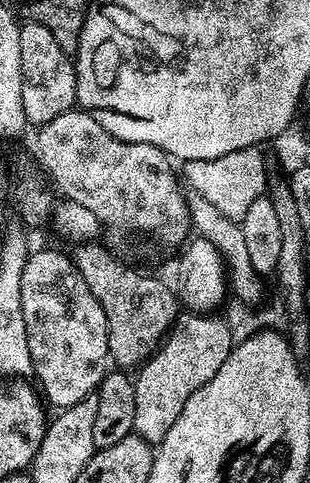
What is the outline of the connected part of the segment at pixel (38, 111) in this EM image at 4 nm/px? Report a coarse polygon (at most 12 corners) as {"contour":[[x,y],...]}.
{"contour":[[43,25],[20,28],[22,110],[75,108],[74,62]]}

